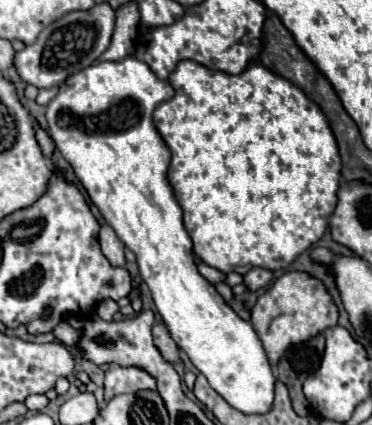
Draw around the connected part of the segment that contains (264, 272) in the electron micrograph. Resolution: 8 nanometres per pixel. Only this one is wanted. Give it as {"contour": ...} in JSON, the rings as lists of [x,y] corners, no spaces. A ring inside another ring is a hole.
{"contour":[[[253,267],[249,273],[245,273],[245,285],[249,287],[249,291],[257,291],[265,287],[271,279],[273,279],[273,271],[261,267]]]}

